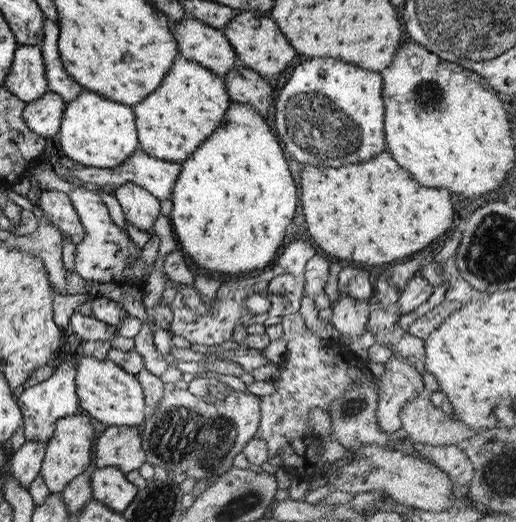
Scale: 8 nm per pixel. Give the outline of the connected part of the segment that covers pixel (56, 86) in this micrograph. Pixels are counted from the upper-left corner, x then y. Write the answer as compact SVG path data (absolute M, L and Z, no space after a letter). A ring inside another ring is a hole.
M47 18L43 21L43 41L40 43L44 76L47 89L54 91L66 104L70 102L82 87L64 70L60 55L58 54L59 27Z

